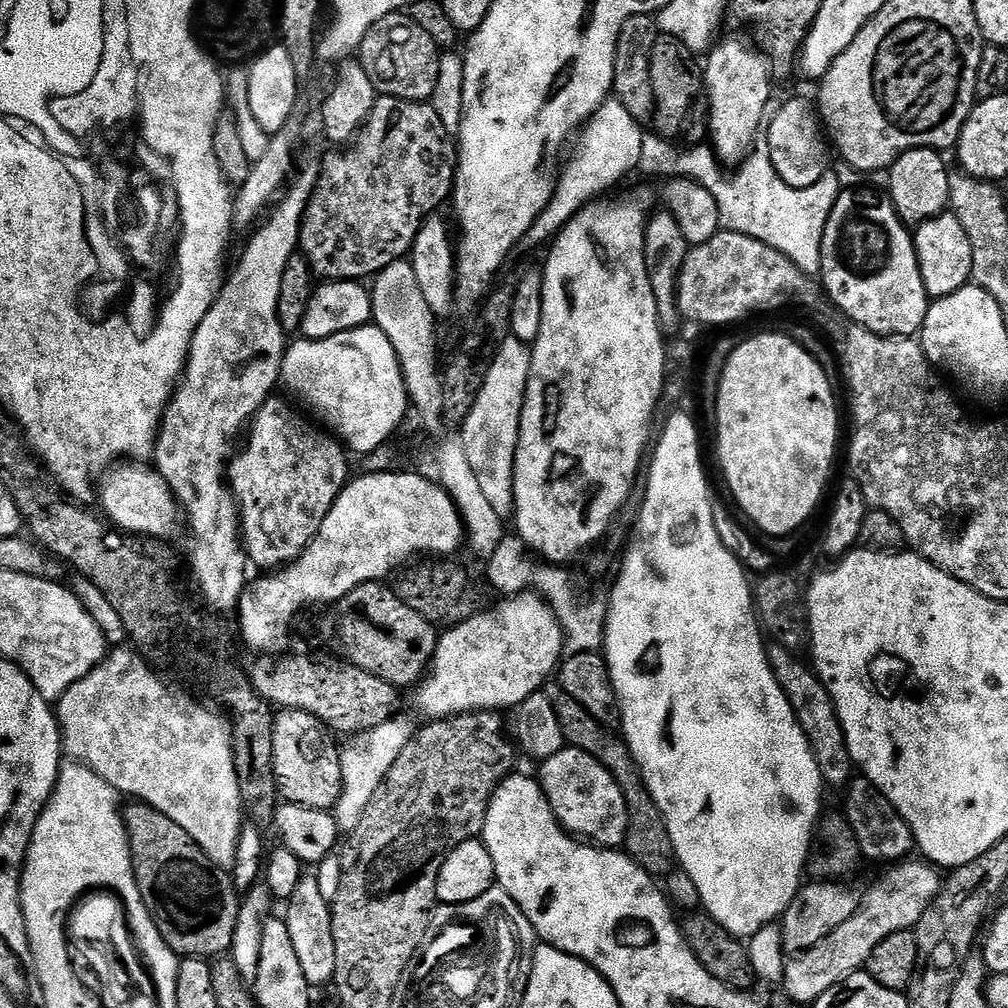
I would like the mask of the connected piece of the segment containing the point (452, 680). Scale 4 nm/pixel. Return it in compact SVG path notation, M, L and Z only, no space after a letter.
M531 590L500 602L497 608L482 610L474 618L439 633L431 665L415 689L416 708L425 721L435 722L465 712L515 710L523 700L541 691L549 683L548 675L559 669L565 655L564 634L544 597Z

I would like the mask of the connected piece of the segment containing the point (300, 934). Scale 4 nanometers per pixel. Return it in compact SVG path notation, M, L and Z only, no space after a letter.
M304 874L301 875L294 894L286 902L286 908L290 942L294 942L294 954L298 954L298 963L302 966L302 974L306 974L306 982L313 989L320 988L323 984L331 985L336 979L336 951L329 897L324 897L324 892L314 877Z

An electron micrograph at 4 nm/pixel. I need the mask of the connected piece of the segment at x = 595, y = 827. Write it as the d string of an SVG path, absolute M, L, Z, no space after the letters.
M565 746L561 752L543 761L539 768L540 788L554 810L556 821L569 836L609 850L623 845L628 833L628 803L606 766L580 748Z

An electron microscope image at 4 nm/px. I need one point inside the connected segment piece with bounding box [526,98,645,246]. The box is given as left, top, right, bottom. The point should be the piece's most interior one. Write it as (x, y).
(610, 146)

